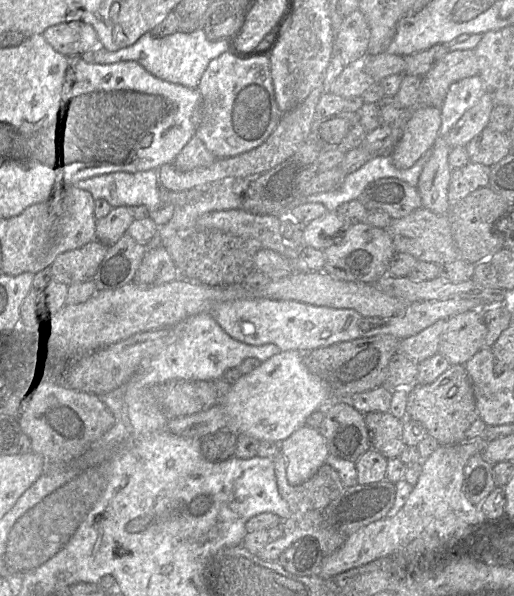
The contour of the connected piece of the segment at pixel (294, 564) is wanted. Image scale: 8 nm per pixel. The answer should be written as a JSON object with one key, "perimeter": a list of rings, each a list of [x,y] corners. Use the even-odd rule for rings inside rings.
{"perimeter":[[[302,537],[294,541],[278,557],[277,562],[294,575],[318,575],[323,559],[318,541],[313,537]]]}

